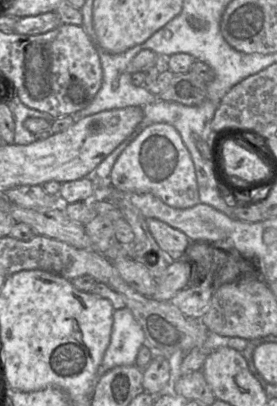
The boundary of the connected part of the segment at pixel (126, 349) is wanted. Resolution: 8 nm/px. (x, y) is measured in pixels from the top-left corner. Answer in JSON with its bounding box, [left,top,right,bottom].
[97,307,145,379]

